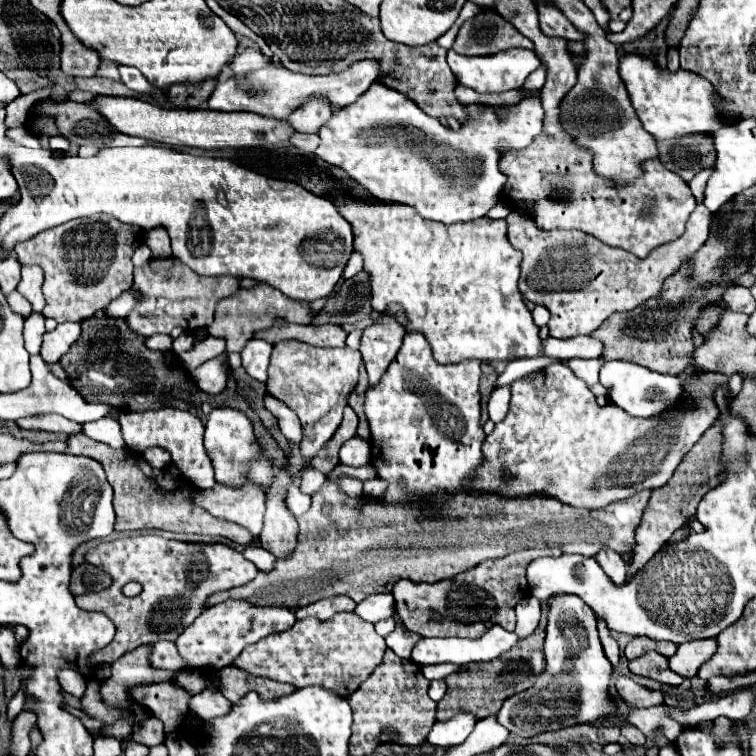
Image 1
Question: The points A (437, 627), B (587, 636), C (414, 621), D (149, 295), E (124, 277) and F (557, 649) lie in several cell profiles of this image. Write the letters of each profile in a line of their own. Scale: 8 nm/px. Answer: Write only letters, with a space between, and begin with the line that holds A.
A C
B F
D
E

